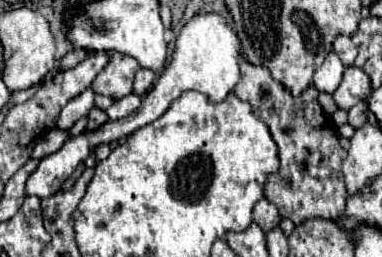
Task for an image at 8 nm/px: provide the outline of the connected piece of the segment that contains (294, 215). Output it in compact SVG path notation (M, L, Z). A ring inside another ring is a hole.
M240 57L240 81L234 93L252 105L252 113L260 117L270 129L272 139L278 145L280 169L266 181L264 197L274 203L282 217L300 225L308 219L338 219L346 207L346 189L342 181L340 165L346 159L346 151L338 143L336 125L324 115L316 97L318 91L308 87L300 97L292 97L284 85L272 79L266 67L258 67Z

